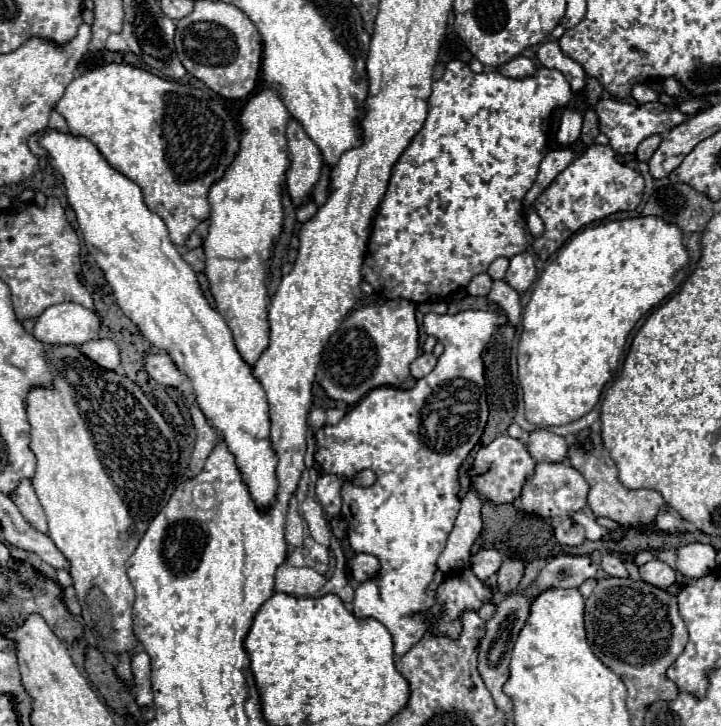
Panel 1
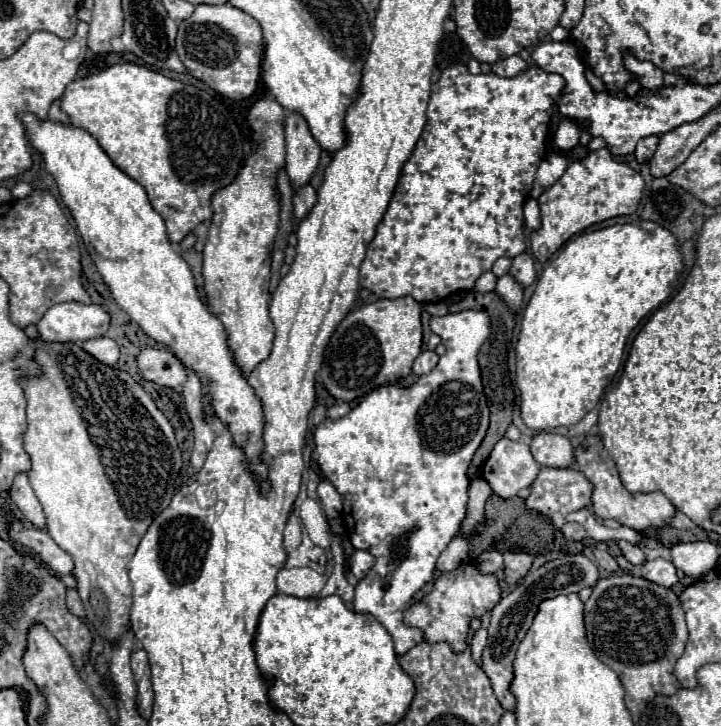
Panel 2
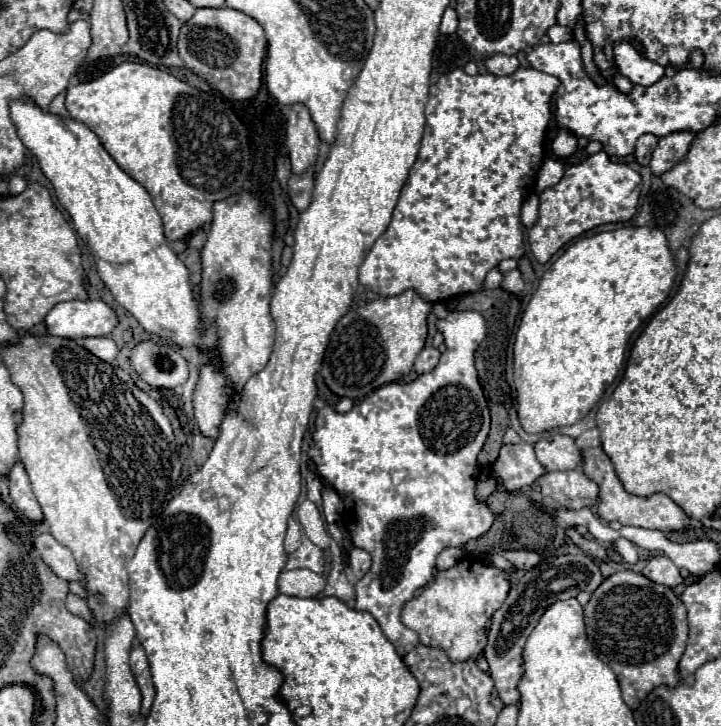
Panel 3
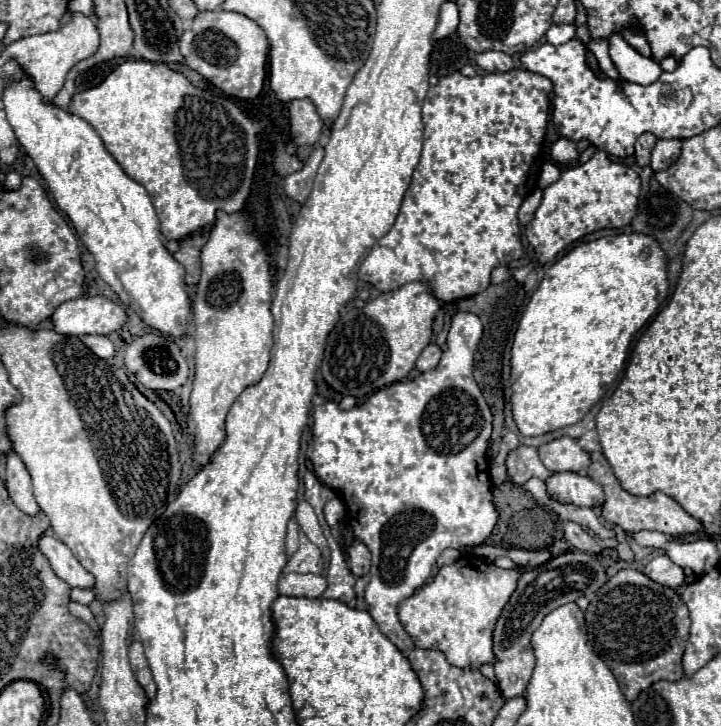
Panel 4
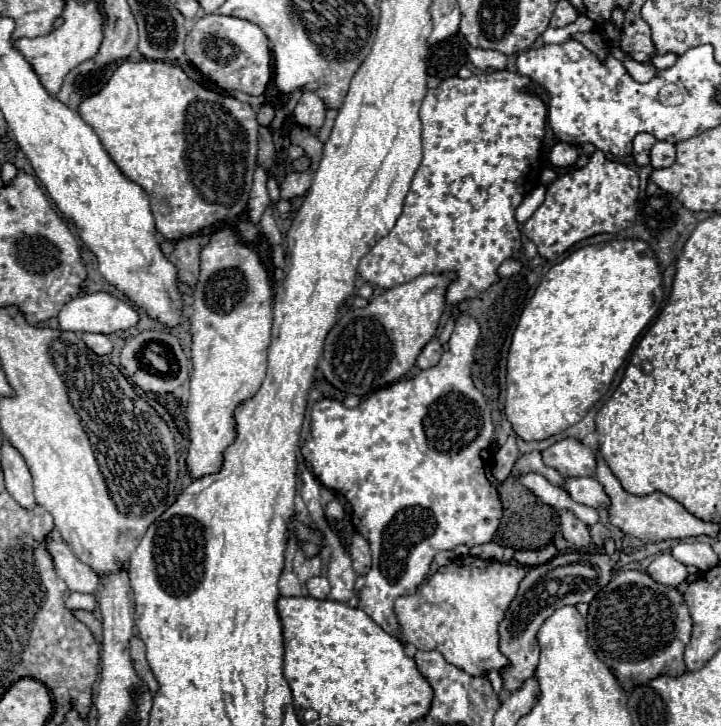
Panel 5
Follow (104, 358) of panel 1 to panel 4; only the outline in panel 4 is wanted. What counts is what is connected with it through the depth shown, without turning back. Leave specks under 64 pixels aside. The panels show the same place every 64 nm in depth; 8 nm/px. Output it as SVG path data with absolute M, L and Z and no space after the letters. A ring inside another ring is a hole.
M82 336L80 338L98 358L112 358L114 356L114 344L106 336Z

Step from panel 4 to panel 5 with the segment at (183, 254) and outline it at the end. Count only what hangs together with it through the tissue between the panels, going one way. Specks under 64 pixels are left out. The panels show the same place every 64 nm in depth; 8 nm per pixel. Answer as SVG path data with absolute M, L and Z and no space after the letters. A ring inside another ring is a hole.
M200 234L174 242L174 250L172 254L168 254L168 260L176 266L180 282L188 286L196 286L200 272L200 250L208 242L210 242L210 234Z

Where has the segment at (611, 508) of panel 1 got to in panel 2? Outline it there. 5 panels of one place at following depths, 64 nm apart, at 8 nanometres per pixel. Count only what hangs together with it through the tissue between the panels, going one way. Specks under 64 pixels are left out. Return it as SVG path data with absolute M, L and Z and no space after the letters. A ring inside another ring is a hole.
M598 436L586 438L578 448L576 448L576 464L580 472L594 484L594 496L592 496L592 506L594 514L598 518L614 518L624 526L636 528L636 530L646 530L646 528L664 528L666 524L672 524L676 516L674 504L662 494L662 492L648 492L648 494L632 494L628 492L616 472L616 464L606 452L602 440Z

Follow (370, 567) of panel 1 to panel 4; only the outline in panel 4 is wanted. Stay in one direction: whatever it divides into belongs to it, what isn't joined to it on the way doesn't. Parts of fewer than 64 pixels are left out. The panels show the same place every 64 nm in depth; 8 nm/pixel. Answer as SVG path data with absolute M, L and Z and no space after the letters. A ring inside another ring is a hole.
M354 540L348 548L348 562L350 570L356 576L364 576L366 572L370 572L370 550L360 540Z

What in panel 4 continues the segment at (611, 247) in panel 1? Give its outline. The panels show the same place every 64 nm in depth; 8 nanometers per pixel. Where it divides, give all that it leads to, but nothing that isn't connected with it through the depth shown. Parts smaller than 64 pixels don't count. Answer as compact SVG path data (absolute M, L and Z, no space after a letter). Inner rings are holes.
M618 234L618 236L606 236L594 242L586 242L576 246L572 252L568 252L564 258L560 258L542 278L540 286L536 288L536 292L532 294L528 306L524 308L524 314L520 318L518 330L514 334L514 344L512 344L512 358L510 358L510 382L512 382L512 418L520 430L522 436L542 436L548 434L552 430L560 430L564 426L572 426L576 422L580 422L588 410L606 394L606 388L614 382L616 374L620 372L620 368L626 362L628 356L628 348L632 342L632 336L658 312L660 304L666 300L668 296L668 280L666 280L666 258L662 248L658 246L658 242L646 234Z

